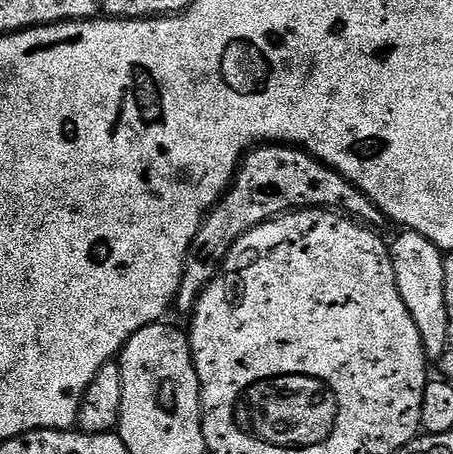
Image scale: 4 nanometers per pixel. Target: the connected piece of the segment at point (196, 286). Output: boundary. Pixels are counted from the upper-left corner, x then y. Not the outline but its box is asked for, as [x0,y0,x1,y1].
[174,143,385,313]

